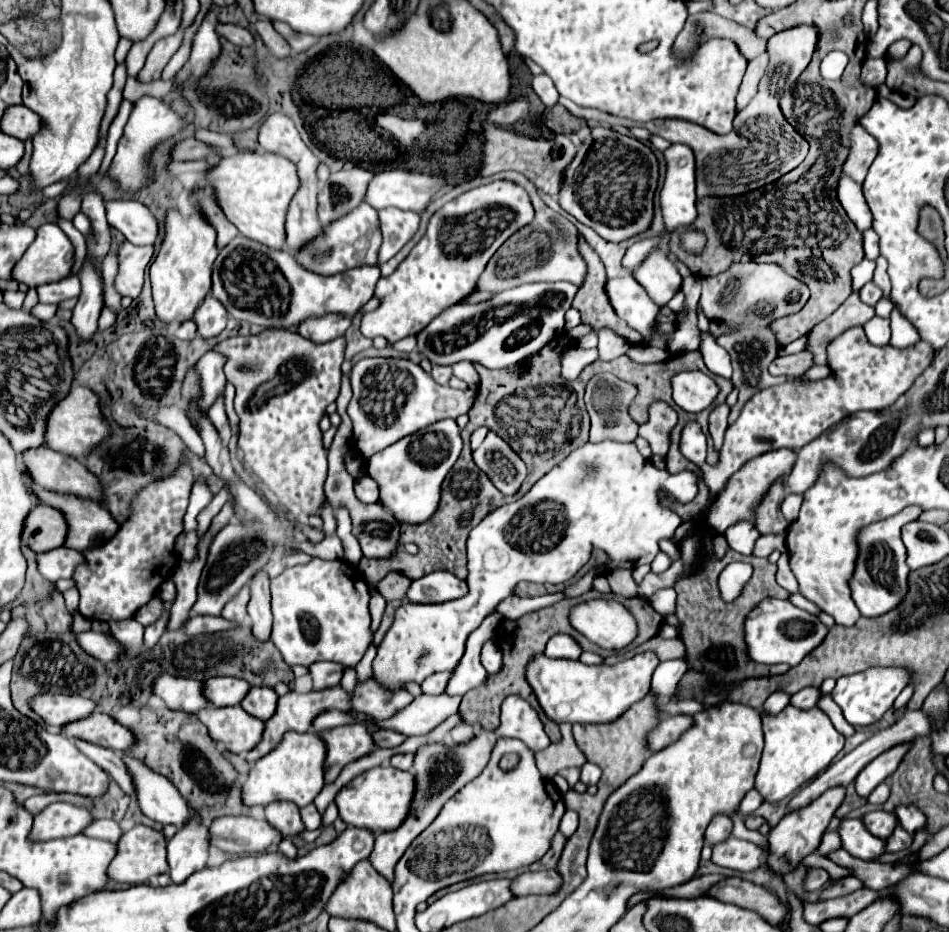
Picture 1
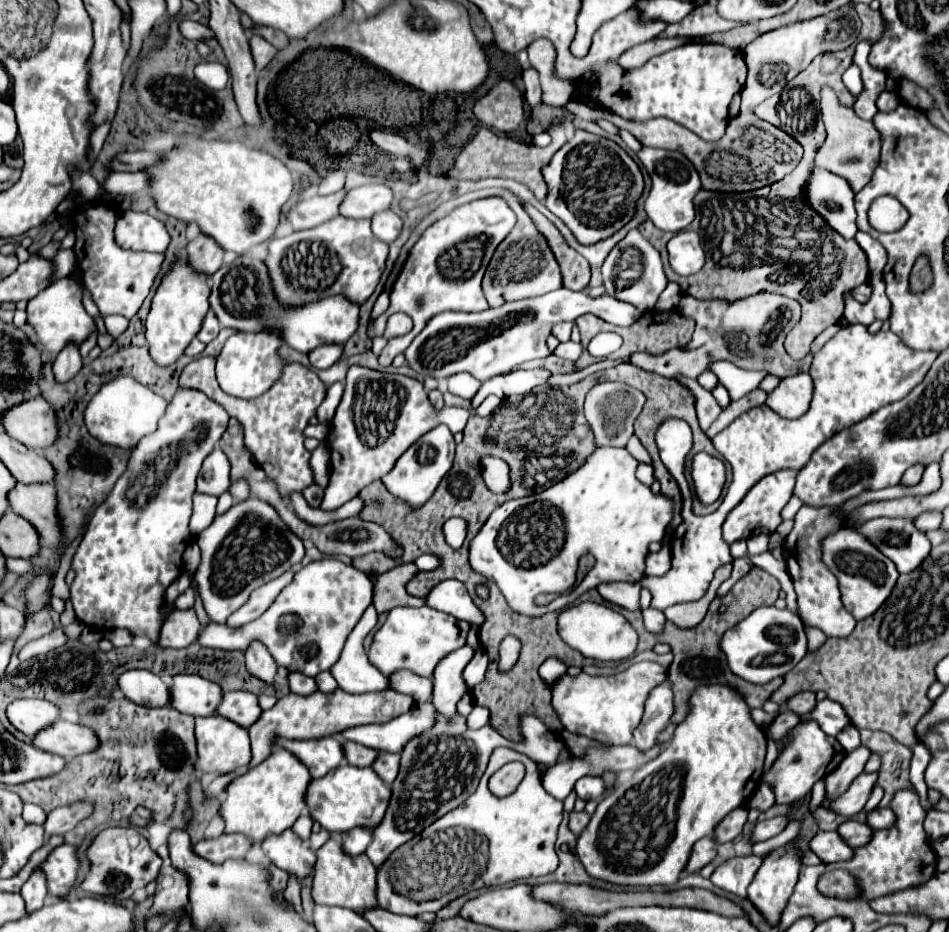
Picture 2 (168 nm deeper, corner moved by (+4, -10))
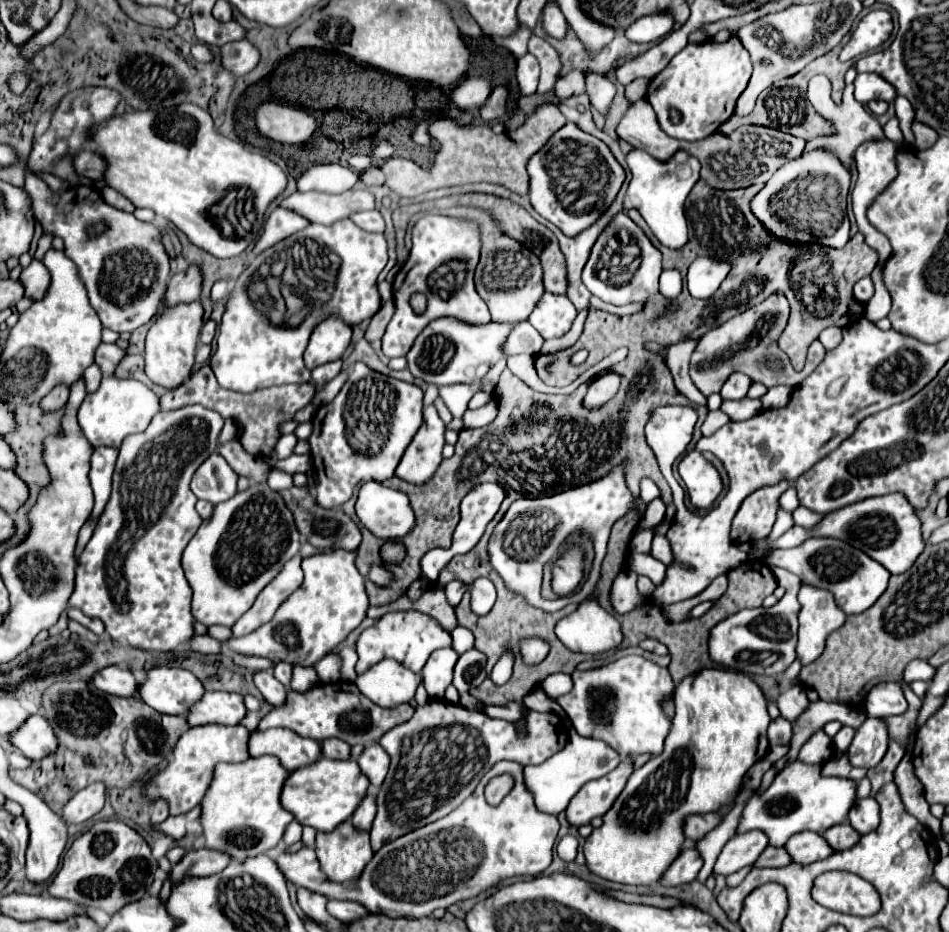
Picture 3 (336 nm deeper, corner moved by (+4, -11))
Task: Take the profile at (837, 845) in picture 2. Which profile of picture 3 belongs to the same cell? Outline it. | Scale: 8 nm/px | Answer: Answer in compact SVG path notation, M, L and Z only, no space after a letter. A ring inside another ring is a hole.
M797 833L785 843L783 849L791 857L791 861L799 865L811 865L833 853L833 849L827 845L827 841L823 841L819 833Z

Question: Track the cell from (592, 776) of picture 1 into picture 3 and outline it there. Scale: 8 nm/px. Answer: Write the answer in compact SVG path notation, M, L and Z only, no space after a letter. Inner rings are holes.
M633 757L623 759L615 773L607 773L599 781L591 781L591 785L583 785L583 789L579 789L579 793L571 799L569 807L565 809L567 821L573 827L589 825L593 817L603 817L611 809L613 801L623 791L627 777L633 773L631 761Z

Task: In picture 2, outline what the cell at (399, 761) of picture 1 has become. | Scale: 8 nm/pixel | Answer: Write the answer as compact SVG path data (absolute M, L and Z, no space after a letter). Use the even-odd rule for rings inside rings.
M391 752L379 754L379 758L373 764L373 770L385 784L391 784L397 778L399 768L401 768L401 754L391 754Z

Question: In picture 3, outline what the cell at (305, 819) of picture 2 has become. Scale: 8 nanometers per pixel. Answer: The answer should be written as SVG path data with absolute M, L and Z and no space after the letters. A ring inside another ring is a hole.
M291 821L291 823L287 825L285 835L283 835L283 843L289 847L289 845L293 845L293 843L297 843L297 841L301 841L301 825L299 825L297 821Z

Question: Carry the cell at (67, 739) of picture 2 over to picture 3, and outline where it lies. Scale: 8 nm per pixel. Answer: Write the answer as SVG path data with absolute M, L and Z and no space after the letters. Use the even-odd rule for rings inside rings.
M29 715L25 723L7 737L27 759L39 761L55 751L57 737L43 715Z

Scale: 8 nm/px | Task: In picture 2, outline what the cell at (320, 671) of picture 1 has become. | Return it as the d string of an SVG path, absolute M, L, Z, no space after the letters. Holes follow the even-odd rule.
M291 672L289 674L289 688L293 694L299 696L309 696L313 692L317 692L317 682L311 676L305 676L301 672Z

